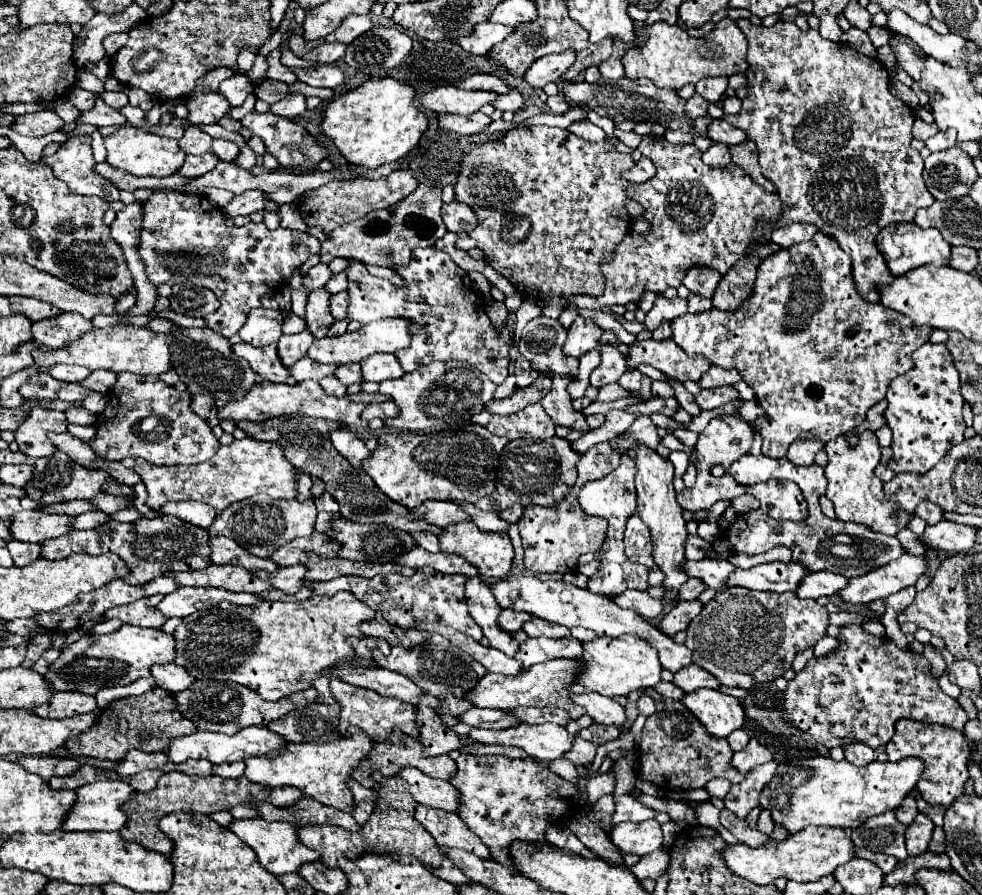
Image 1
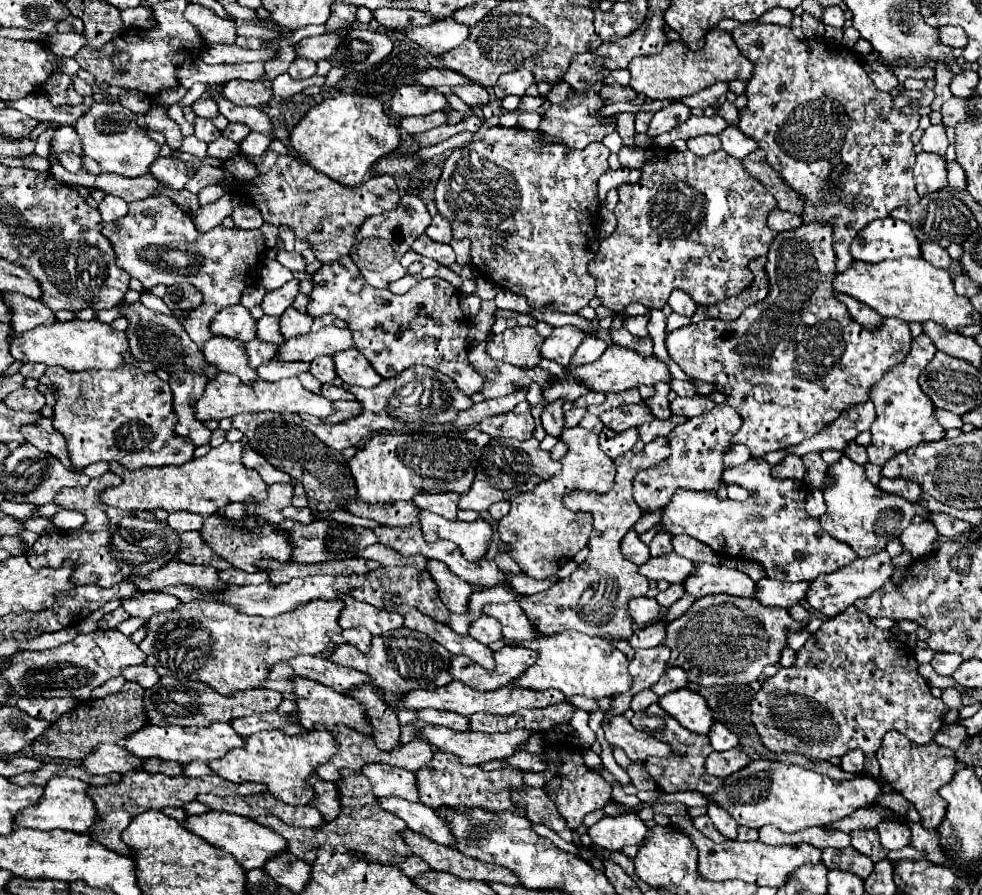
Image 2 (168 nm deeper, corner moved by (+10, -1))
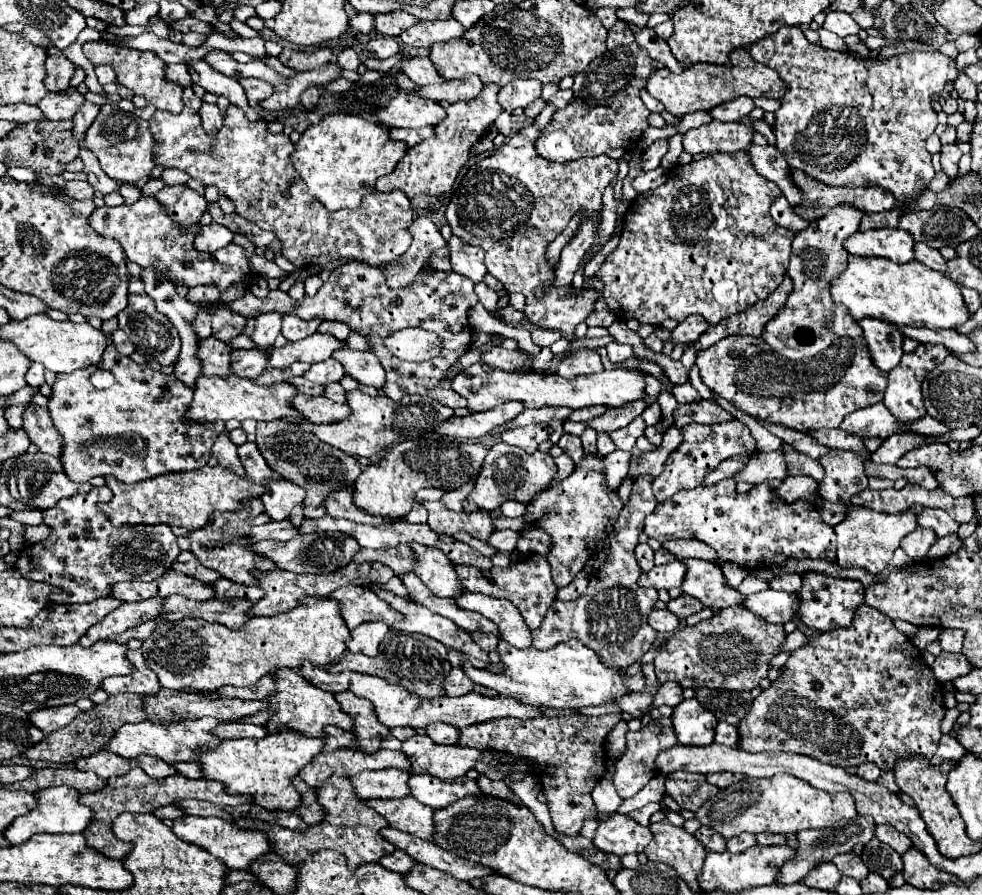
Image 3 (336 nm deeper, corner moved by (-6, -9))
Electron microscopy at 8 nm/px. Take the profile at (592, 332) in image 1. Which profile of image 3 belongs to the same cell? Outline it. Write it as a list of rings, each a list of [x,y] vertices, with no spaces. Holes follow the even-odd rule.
[[[576,349],[568,357],[560,361],[558,375],[560,377],[578,377],[602,371],[600,355],[594,349]]]

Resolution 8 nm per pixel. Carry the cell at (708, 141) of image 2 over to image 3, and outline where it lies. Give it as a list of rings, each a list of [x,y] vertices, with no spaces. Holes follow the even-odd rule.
[[[710,121],[696,129],[684,133],[682,147],[686,153],[732,153],[732,151],[748,151],[752,145],[754,127],[746,123],[722,123]]]

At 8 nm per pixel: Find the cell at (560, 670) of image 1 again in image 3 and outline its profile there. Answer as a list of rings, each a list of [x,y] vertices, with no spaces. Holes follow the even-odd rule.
[[[304,663],[302,667],[296,669],[298,675],[302,679],[306,679],[310,685],[330,691],[330,693],[342,693],[342,691],[352,691],[356,697],[368,699],[374,705],[374,713],[378,717],[378,721],[386,727],[426,727],[428,723],[450,723],[454,727],[466,727],[466,725],[474,725],[474,723],[482,723],[486,719],[496,719],[496,717],[520,717],[520,719],[528,719],[528,717],[540,717],[540,709],[538,707],[528,707],[522,705],[518,701],[514,701],[512,697],[506,695],[498,695],[498,697],[484,697],[478,693],[468,693],[464,697],[432,697],[432,699],[422,699],[416,697],[408,691],[404,691],[400,685],[390,683],[386,679],[380,677],[372,677],[372,675],[364,675],[364,673],[354,673],[354,671],[342,671],[342,673],[328,673],[324,669],[318,667],[310,667],[310,663]]]

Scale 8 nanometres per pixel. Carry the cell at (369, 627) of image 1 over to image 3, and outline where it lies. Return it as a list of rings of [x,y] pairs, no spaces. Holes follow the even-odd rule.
[[[344,585],[328,597],[340,603],[342,619],[348,629],[358,627],[364,621],[384,621],[388,627],[392,627],[392,623],[400,619],[400,615],[396,615],[396,611],[388,607],[388,603],[384,603],[378,595],[360,585]]]

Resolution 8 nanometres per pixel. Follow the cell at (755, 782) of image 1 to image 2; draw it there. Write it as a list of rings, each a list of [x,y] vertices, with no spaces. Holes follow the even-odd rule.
[[[712,801],[708,805],[708,817],[712,819],[712,823],[716,825],[716,829],[728,837],[728,839],[736,839],[736,827],[738,823],[732,819],[732,815],[728,815],[716,801]]]

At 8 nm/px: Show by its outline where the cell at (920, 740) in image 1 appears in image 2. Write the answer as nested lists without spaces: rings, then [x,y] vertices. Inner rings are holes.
[[[888,731],[882,739],[880,751],[876,751],[876,757],[878,757],[880,769],[882,769],[882,777],[916,807],[916,811],[922,817],[922,825],[926,829],[936,829],[946,811],[946,803],[944,803],[944,799],[940,799],[938,789],[942,785],[950,783],[950,779],[954,777],[956,753],[952,749],[940,747],[936,743],[918,745],[918,743],[906,739],[898,731]]]

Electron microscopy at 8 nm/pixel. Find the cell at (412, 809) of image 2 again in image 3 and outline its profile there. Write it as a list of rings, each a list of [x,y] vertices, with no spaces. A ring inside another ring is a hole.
[[[412,797],[402,799],[366,799],[368,807],[376,809],[390,827],[410,833],[420,839],[432,839],[432,809]]]

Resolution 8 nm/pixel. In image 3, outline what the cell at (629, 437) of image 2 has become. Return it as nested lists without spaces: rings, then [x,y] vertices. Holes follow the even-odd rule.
[[[614,451],[610,455],[606,455],[604,459],[604,475],[606,475],[606,485],[612,487],[612,491],[616,491],[616,487],[620,487],[620,483],[624,481],[624,477],[628,475],[628,465],[630,465],[630,453],[626,451]]]

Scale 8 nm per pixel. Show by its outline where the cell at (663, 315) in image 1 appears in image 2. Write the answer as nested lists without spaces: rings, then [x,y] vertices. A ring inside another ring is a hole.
[[[640,315],[640,317],[630,317],[624,321],[624,329],[628,329],[632,335],[636,337],[646,337],[648,335],[648,315]]]

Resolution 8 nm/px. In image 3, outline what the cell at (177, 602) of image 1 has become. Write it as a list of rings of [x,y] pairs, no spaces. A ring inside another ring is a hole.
[[[144,599],[144,601],[136,601],[136,603],[122,603],[116,611],[112,611],[100,623],[96,623],[96,627],[90,627],[82,635],[78,645],[90,647],[96,641],[102,641],[110,635],[120,635],[122,631],[126,631],[130,627],[136,627],[148,619],[156,619],[156,615],[160,611],[160,603],[162,603],[162,599]]]

